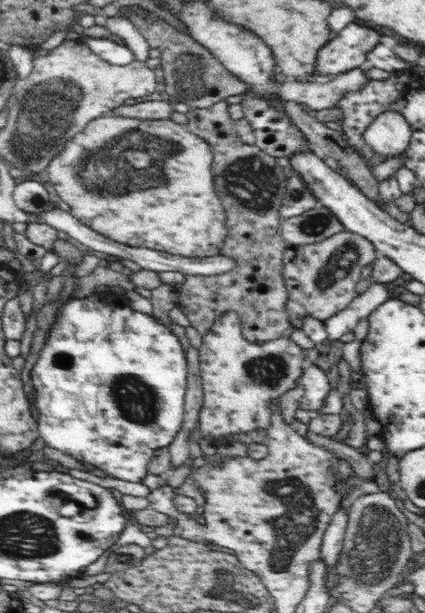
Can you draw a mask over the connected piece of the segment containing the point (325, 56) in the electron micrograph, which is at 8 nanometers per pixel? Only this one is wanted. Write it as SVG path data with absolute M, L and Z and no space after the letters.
M357 23L341 29L321 51L317 59L316 77L345 73L366 66L367 53L381 41L381 33Z

